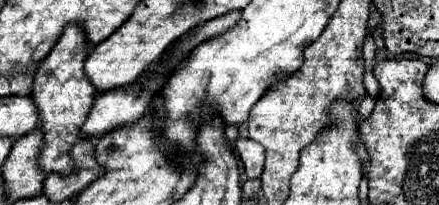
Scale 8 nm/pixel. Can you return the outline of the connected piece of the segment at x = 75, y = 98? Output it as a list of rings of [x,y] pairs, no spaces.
[[[67,25],[61,39],[57,45],[51,49],[51,53],[39,63],[39,69],[35,73],[35,85],[31,99],[35,101],[39,109],[39,119],[45,129],[45,149],[39,155],[39,165],[43,171],[59,173],[59,175],[69,175],[73,171],[73,159],[71,159],[71,149],[79,141],[81,127],[93,107],[93,99],[97,95],[97,89],[85,77],[85,59],[91,51],[91,45],[83,37],[85,33],[77,25]]]

